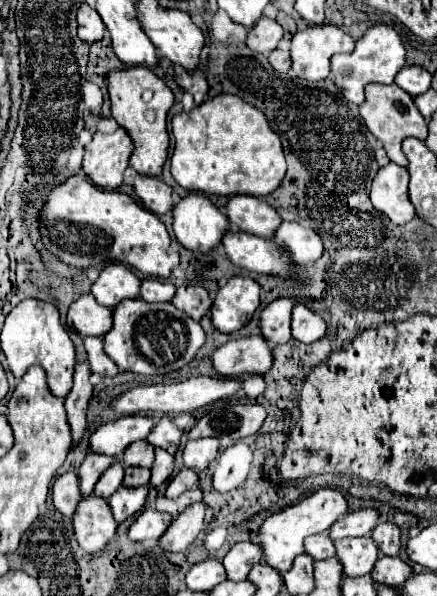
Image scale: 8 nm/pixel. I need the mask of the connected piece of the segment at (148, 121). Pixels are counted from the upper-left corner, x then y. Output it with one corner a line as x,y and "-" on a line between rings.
128,67
122,71
120,69
110,71
108,93
112,101
112,117
118,121
120,127
128,131
128,135
134,141
130,167
140,175
160,177
164,161
168,157
166,115
174,103
174,93
148,67

